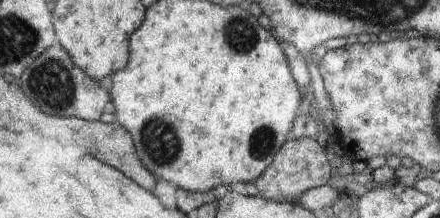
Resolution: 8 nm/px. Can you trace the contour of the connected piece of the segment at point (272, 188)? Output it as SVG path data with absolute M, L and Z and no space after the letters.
M305 137L297 141L297 139L289 138L275 153L271 165L255 181L252 181L252 184L263 199L296 202L297 197L300 197L303 191L325 185L330 177L329 169L322 148L322 139Z

